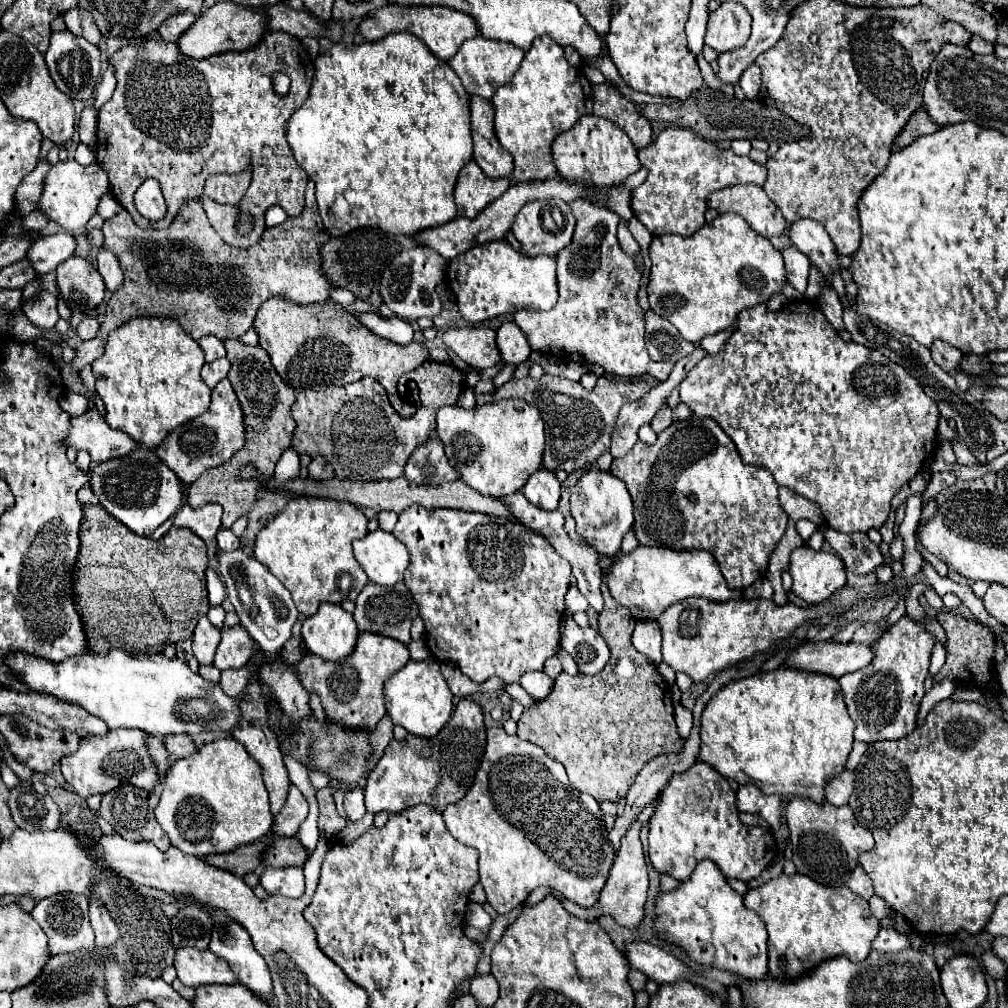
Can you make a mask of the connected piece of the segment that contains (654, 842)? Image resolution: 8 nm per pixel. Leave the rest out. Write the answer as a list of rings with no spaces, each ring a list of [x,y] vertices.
[[[694,764],[682,774],[674,774],[660,792],[662,800],[650,818],[650,860],[660,874],[686,880],[700,860],[714,860],[726,878],[752,880],[774,860],[776,840],[762,826],[744,826],[738,820],[736,792],[724,776],[718,776],[708,764]]]

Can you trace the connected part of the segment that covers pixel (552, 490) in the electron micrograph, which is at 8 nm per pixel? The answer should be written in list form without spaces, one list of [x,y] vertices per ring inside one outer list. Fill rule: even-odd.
[[[540,468],[530,476],[530,480],[524,484],[522,494],[534,504],[544,510],[556,510],[560,500],[560,482],[554,476],[554,472]]]

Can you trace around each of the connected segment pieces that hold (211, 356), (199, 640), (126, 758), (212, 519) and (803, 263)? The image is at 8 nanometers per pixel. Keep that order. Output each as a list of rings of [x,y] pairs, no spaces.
[[[204,336],[204,338],[200,338],[200,340],[198,340],[198,344],[200,344],[200,348],[204,350],[206,362],[216,360],[218,356],[226,356],[224,344],[222,344],[218,338],[214,338],[214,336]]]
[[[202,616],[194,628],[192,636],[192,650],[200,664],[212,664],[216,648],[220,644],[220,630],[210,624],[206,616]]]
[[[122,728],[110,730],[106,736],[80,738],[78,750],[74,754],[60,758],[62,776],[72,786],[72,790],[82,798],[88,798],[92,794],[106,794],[118,788],[120,784],[134,784],[136,788],[150,792],[154,790],[160,778],[158,772],[154,772],[154,762],[150,760],[148,748],[144,744],[146,736],[146,732]]]
[[[182,504],[182,508],[176,510],[174,516],[174,526],[178,528],[190,528],[194,534],[198,534],[208,548],[208,558],[214,558],[216,546],[216,532],[220,530],[220,520],[222,520],[222,508],[218,504],[204,504],[198,508],[192,508],[188,504]]]
[[[790,246],[782,252],[784,256],[784,268],[786,268],[786,280],[790,286],[794,286],[798,292],[806,290],[808,284],[808,270],[810,270],[810,260],[804,256],[798,248]]]

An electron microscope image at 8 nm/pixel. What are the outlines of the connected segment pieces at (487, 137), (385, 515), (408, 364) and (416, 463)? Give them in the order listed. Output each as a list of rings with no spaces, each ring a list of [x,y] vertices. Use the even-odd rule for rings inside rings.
[[[472,96],[470,112],[476,164],[482,166],[484,174],[490,178],[510,178],[514,170],[514,160],[494,136],[494,108],[490,108],[490,102]]]
[[[380,512],[378,514],[378,524],[380,524],[378,528],[380,530],[386,530],[386,532],[392,532],[396,520],[398,520],[398,516],[394,512]]]
[[[272,296],[260,306],[254,328],[260,336],[260,346],[272,360],[272,366],[296,392],[344,386],[358,382],[364,376],[372,376],[382,382],[388,394],[392,394],[396,392],[400,376],[428,360],[428,348],[424,344],[410,342],[400,346],[376,336],[366,326],[362,326],[354,314],[346,312],[334,302],[300,306],[280,296]]]
[[[434,432],[422,446],[418,446],[404,466],[404,476],[414,484],[444,484],[458,480],[458,472],[450,466],[444,444]]]

